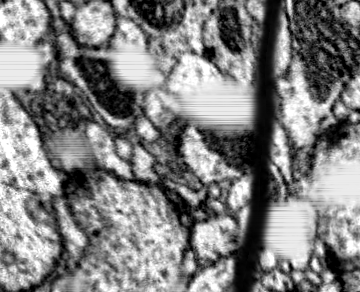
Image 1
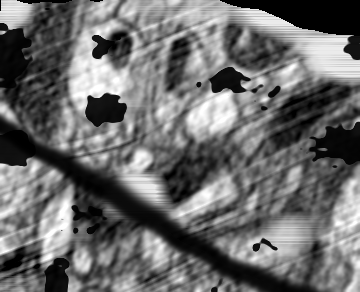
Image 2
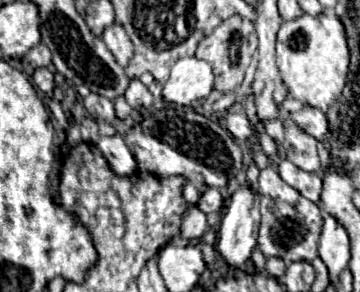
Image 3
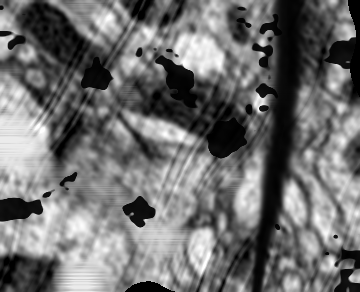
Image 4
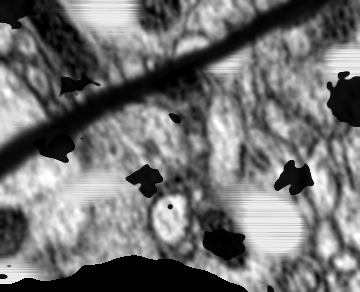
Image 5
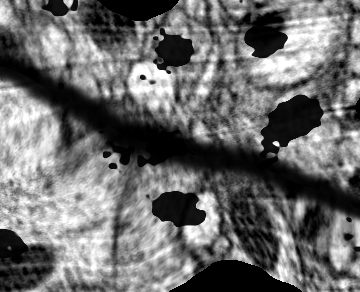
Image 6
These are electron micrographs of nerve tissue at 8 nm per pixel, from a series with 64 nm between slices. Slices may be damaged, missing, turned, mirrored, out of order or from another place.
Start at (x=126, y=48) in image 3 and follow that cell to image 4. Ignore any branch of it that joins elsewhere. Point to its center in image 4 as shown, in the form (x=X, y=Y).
(x=105, y=22)

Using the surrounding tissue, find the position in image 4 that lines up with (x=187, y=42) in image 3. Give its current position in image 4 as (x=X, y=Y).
(x=182, y=17)

